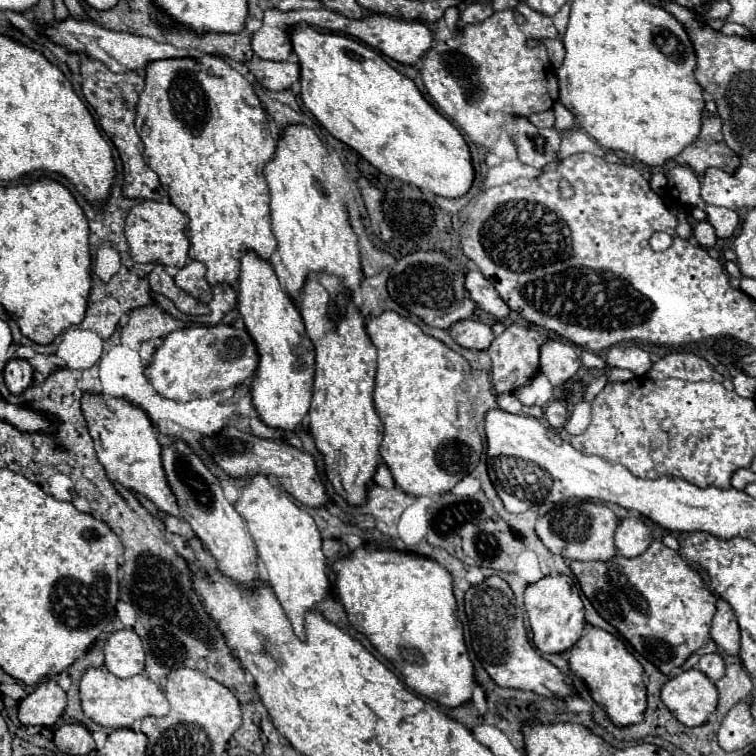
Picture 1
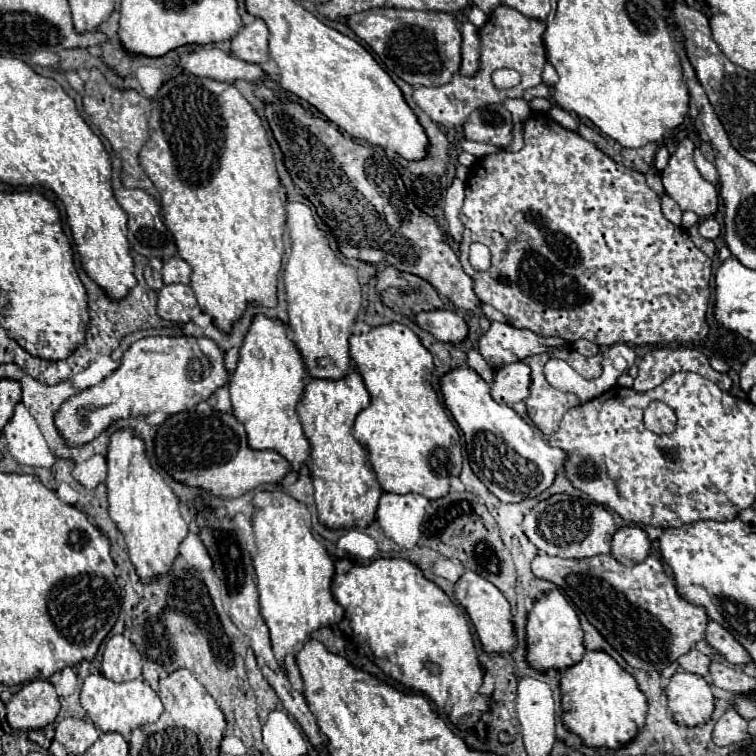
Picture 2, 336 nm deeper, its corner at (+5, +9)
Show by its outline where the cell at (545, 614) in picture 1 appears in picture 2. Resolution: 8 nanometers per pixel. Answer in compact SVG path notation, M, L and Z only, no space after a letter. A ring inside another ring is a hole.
M558 590L548 592L530 610L530 618L526 624L526 644L528 644L526 660L538 672L548 672L552 668L564 670L582 660L586 648L584 648L584 632L580 628L580 620L574 608L566 602L566 598Z

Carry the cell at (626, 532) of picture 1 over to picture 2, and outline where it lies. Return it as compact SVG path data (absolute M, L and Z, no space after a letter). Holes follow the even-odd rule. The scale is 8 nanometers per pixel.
M640 526L620 528L612 538L612 556L624 564L632 566L642 562L650 554L648 534Z

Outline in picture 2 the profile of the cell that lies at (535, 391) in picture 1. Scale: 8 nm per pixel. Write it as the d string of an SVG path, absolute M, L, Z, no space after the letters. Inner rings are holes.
M514 362L502 366L496 372L490 396L500 404L512 406L514 402L528 398L528 388L530 388L530 368L522 362Z

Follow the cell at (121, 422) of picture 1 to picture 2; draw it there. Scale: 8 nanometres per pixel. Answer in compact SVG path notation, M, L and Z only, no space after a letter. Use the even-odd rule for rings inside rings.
M130 428L112 434L106 462L110 518L124 534L128 556L136 568L136 574L144 584L150 584L156 576L162 576L172 568L178 556L178 546L188 534L188 526L180 514L180 502L164 478L150 466L144 452L144 442L136 438Z

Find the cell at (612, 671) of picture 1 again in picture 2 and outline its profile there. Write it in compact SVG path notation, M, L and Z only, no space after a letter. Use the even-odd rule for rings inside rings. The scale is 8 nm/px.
M586 652L584 658L578 664L574 664L572 668L562 670L560 676L562 676L560 678L562 722L572 734L580 736L586 746L618 750L620 746L626 746L642 730L646 710L648 710L646 696L638 690L636 680L628 672L624 672L624 668L618 666L616 660L610 658L606 652Z

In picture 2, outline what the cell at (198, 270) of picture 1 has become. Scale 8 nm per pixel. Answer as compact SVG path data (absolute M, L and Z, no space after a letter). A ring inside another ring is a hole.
M174 256L174 258L170 258L170 260L164 262L160 274L162 274L162 282L164 284L174 284L174 282L190 284L192 270L190 270L190 266L180 256Z

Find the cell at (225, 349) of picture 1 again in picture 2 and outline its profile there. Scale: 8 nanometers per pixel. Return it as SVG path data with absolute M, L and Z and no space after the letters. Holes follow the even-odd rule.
M152 336L134 342L122 356L120 366L106 376L100 384L86 388L54 416L54 424L62 438L70 446L82 446L104 432L112 422L148 416L152 412L178 414L202 400L208 400L228 380L224 368L224 354L210 338L186 338L186 336Z

